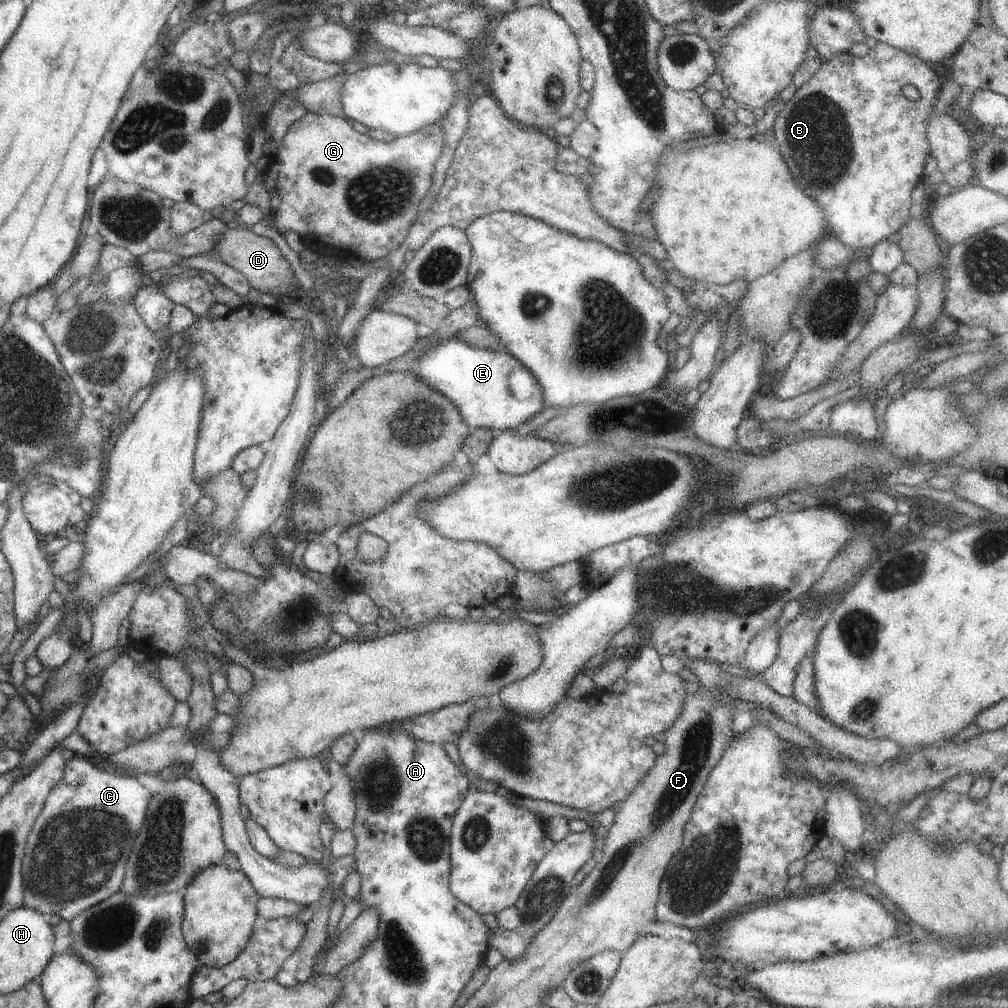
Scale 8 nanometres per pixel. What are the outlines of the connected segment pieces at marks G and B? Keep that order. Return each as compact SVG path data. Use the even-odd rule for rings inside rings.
M306 112L303 116L295 120L285 131L281 139L281 144L279 144L275 153L275 162L261 174L263 177L263 186L269 194L271 222L275 226L274 228L278 234L284 234L290 231L297 232L300 240L306 247L321 255L328 255L336 259L340 258L344 262L348 259L358 257L363 258L365 261L375 261L378 258L383 258L405 240L408 230L414 221L415 214L417 214L417 204L421 202L421 198L427 194L427 190L431 186L433 164L435 164L435 160L441 154L441 144L443 144L443 132L438 123L429 124L429 126L419 128L418 131L401 136L401 138L394 138L389 142L385 142L373 139L371 134L363 134L363 132L355 130L351 126L351 122L347 122L343 117Z
M876 42L869 47L869 51L863 56L853 56L849 52L841 52L831 56L827 60L821 60L819 68L813 72L813 76L806 80L795 89L793 95L789 100L781 104L781 110L776 114L773 124L773 139L771 145L775 147L783 158L783 162L793 177L794 184L797 185L803 193L811 196L811 200L815 200L815 204L821 210L823 222L827 232L841 241L841 244L849 246L851 250L867 250L872 248L881 239L886 239L889 235L896 232L896 230L908 219L915 211L911 206L910 194L915 188L917 182L922 180L923 165L925 158L929 155L929 143L926 137L927 126L929 126L929 116L931 116L932 103L935 102L936 95L939 93L942 84L937 82L935 73L929 69L927 64L919 60L916 56L908 55L906 52L901 52L888 44ZM903 86L914 86L919 92L919 98L914 101L905 99L901 95L901 88Z

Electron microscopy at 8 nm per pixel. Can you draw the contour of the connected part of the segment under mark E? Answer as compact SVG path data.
M459 338L443 340L435 346L429 346L423 354L413 360L413 368L409 369L415 378L419 378L435 392L447 396L455 404L463 422L470 429L486 428L489 430L515 430L519 424L533 418L543 410L543 398L538 380L514 356L499 348L475 348L465 344Z

